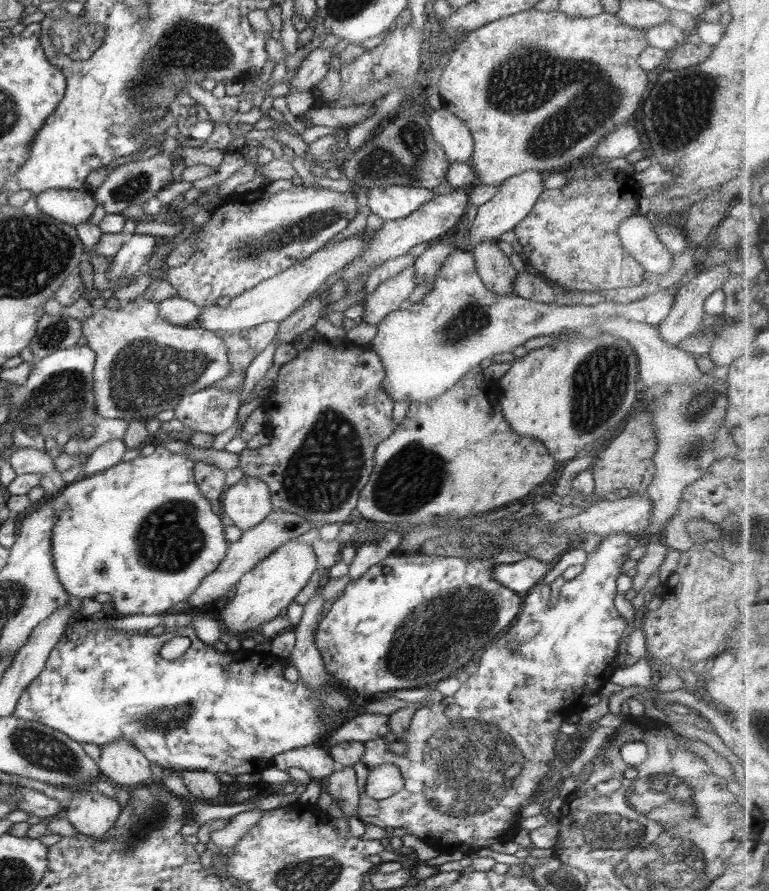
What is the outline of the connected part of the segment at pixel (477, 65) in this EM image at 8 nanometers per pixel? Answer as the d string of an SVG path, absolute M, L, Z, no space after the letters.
M534 7L519 14L487 23L486 26L471 31L456 44L453 44L448 52L450 60L442 69L437 88L442 99L442 107L462 119L470 129L474 145L473 154L468 163L474 169L476 178L478 178L477 184L482 186L501 184L512 175L520 174L526 170L537 170L547 174L554 170L560 170L560 166L577 160L577 158L588 157L594 147L607 134L612 133L620 125L626 124L626 120L636 112L636 108L642 100L642 94L648 88L647 71L637 64L638 55L647 46L646 34L642 30L634 29L622 23L615 14L602 13L591 18L573 18L558 10L540 12L535 10Z

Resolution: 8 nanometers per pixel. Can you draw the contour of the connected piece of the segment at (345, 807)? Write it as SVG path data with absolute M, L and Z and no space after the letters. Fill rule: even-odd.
M338 767L337 770L328 776L326 791L334 797L336 804L348 816L356 816L362 788L357 784L357 775L350 767Z

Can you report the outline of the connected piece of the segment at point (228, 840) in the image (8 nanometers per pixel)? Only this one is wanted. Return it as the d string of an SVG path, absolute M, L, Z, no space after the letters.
M254 808L238 813L228 821L228 824L222 830L211 830L209 836L213 849L218 852L222 847L230 849L234 847L238 840L240 840L240 837L246 833L248 827L252 827L262 817L264 811L266 810Z

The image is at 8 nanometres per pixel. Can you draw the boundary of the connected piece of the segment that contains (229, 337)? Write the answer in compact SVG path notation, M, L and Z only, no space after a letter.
M264 322L258 326L250 327L250 330L226 334L226 332L216 332L216 335L225 342L228 361L230 361L230 372L245 372L246 367L252 363L252 359L275 339L278 334L277 322Z

